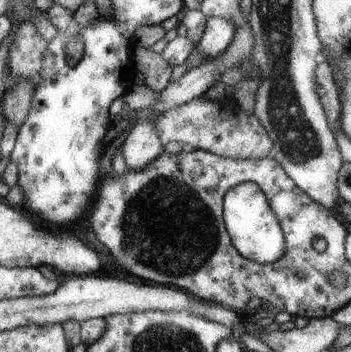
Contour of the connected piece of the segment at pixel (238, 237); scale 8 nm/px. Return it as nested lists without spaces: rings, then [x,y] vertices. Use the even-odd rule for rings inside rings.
[[[247,182],[231,188],[222,203],[222,220],[233,247],[249,261],[265,265],[285,254],[284,233],[270,208],[266,195],[256,183]]]

